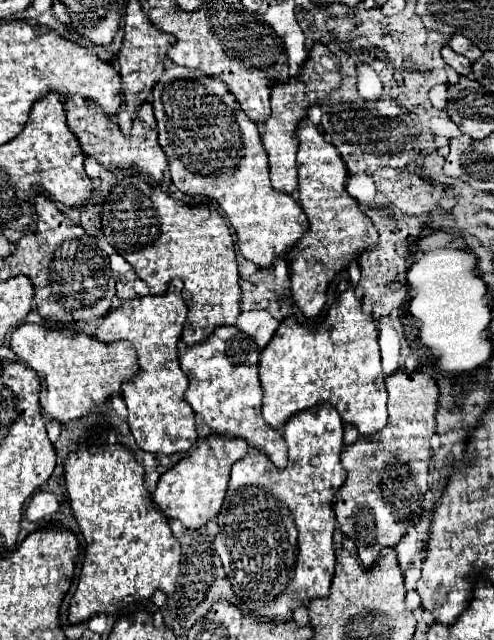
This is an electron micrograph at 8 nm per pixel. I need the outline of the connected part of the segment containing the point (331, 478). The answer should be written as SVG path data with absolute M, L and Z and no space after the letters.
M320 405L300 411L288 419L284 430L289 456L284 469L276 471L270 459L258 451L250 451L244 459L234 463L228 493L218 515L220 531L214 541L214 549L220 555L236 597L246 603L254 617L274 623L290 621L292 613L300 605L308 605L312 599L330 595L330 583L334 577L332 535L336 529L332 501L346 479L346 469L340 463L344 425L334 407Z

